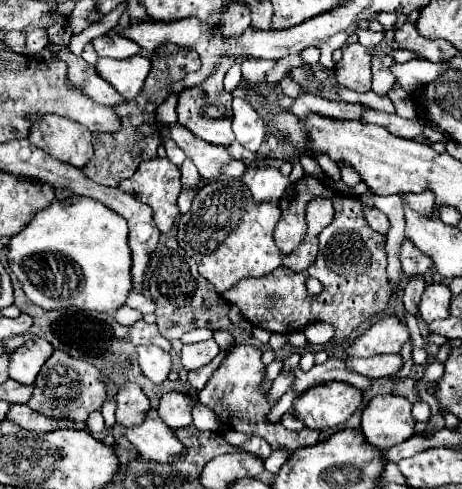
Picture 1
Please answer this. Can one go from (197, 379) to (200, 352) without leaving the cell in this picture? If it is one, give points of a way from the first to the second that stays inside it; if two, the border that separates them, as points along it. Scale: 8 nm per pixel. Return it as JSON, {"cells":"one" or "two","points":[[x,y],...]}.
{"cells":"two","points":[[185,373],[199,369],[204,365],[207,365],[208,363],[210,363],[210,361],[213,361],[218,356],[218,353],[220,353],[220,351]]}

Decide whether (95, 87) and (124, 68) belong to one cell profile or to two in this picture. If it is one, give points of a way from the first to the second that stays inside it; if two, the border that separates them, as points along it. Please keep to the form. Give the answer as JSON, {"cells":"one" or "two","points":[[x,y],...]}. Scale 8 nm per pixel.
{"cells":"two","points":[[95,67],[96,71],[99,73],[99,76],[101,78],[104,78],[104,81],[107,81],[125,99],[125,101]]}

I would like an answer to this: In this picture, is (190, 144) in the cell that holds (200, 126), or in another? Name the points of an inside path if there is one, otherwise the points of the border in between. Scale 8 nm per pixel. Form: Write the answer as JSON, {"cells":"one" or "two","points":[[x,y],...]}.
{"cells":"two","points":[[178,122],[185,128],[188,128],[189,132],[192,132],[196,137],[207,141],[209,144],[228,146]]}

